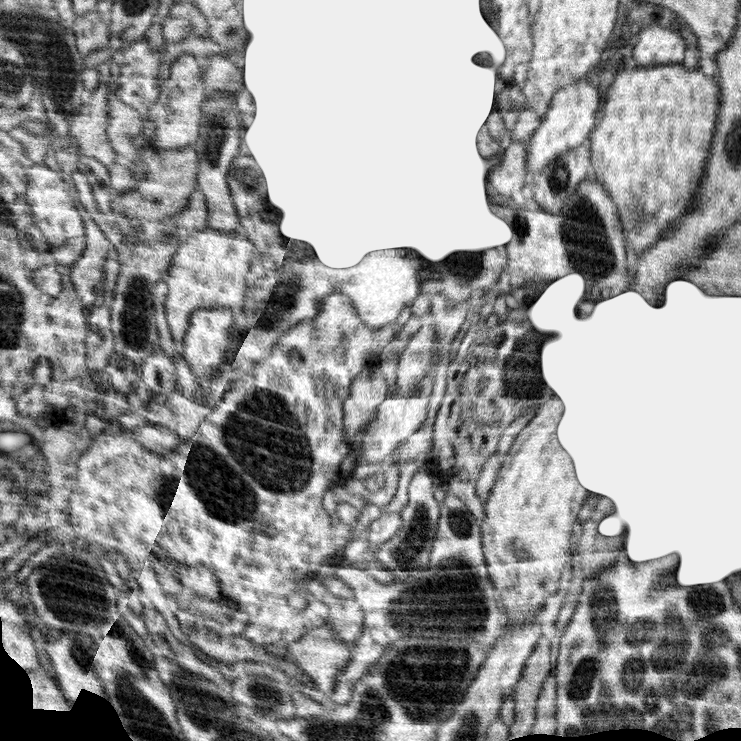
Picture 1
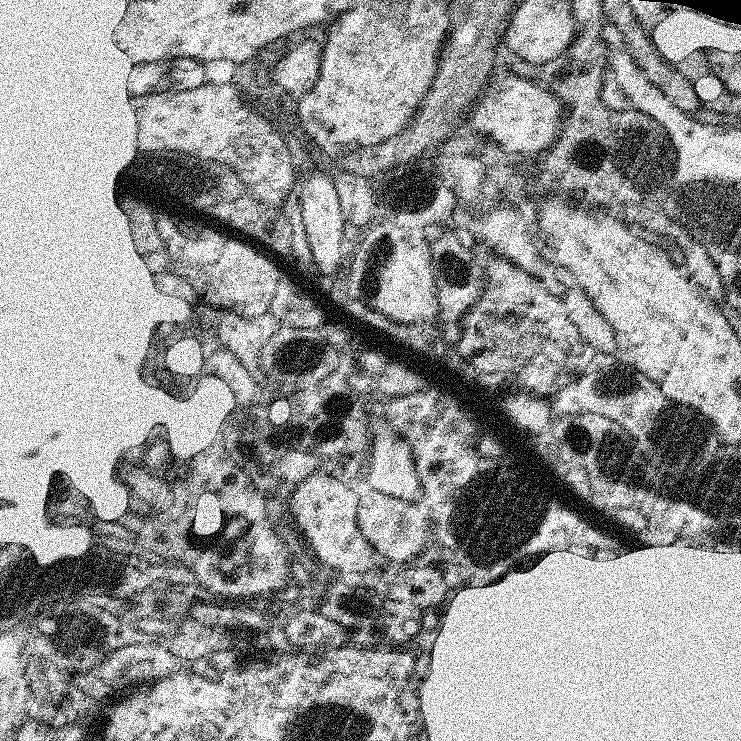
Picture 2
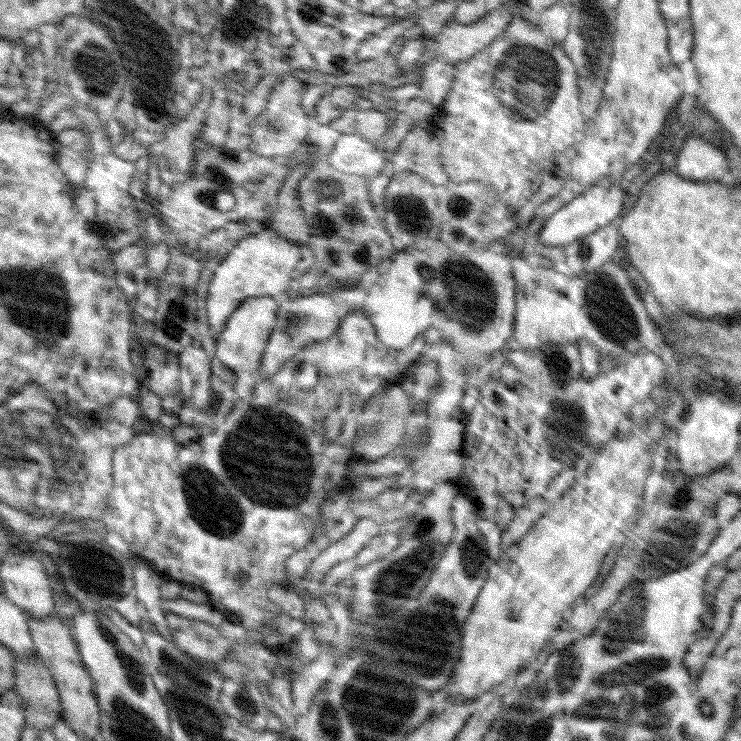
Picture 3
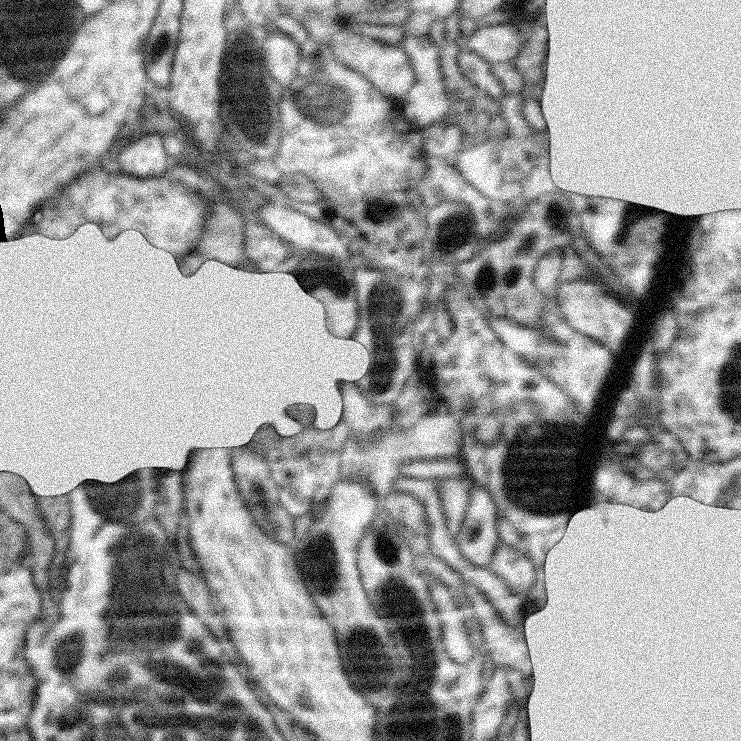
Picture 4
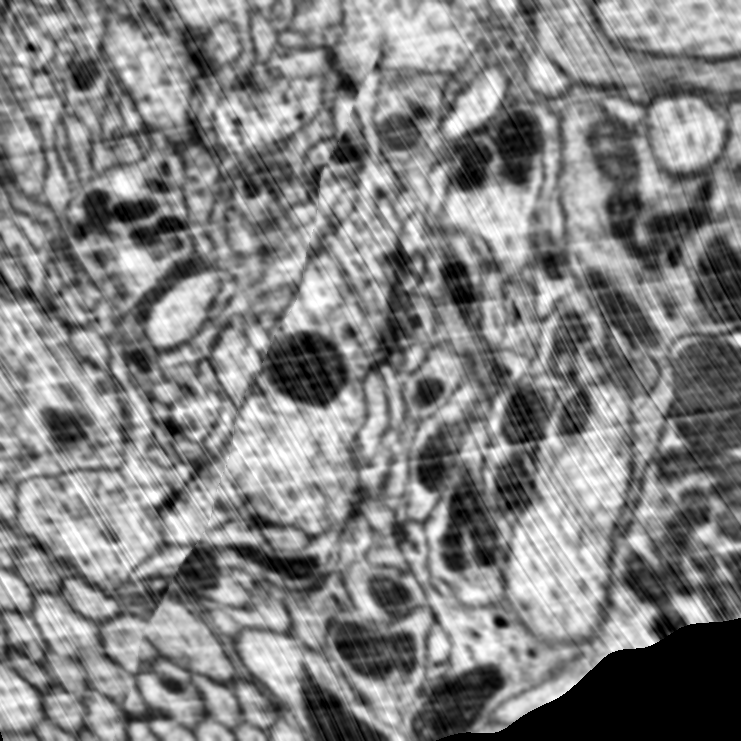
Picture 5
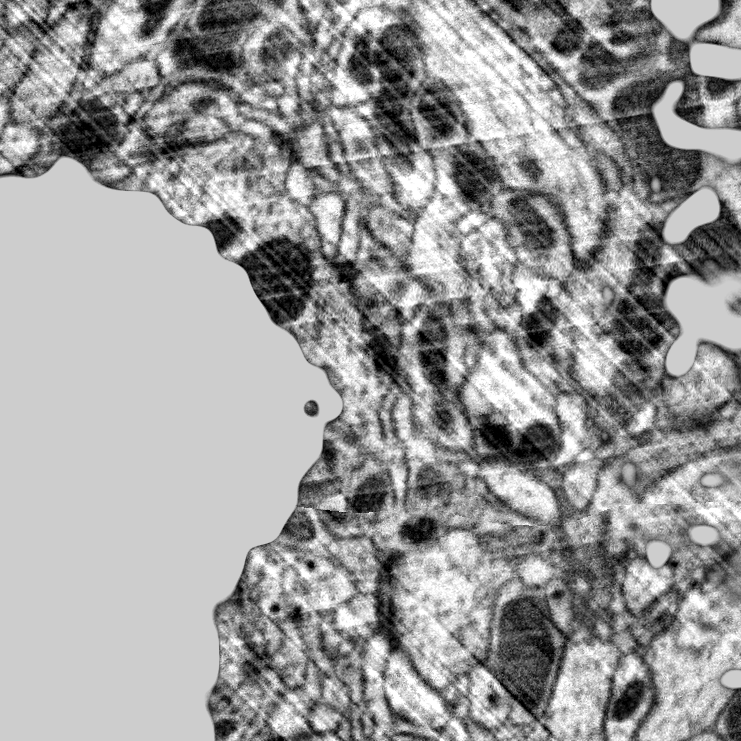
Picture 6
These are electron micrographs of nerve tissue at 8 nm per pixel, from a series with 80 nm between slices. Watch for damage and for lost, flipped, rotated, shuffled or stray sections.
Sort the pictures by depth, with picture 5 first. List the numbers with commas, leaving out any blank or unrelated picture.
5, 6, 4, 2, 3, 1

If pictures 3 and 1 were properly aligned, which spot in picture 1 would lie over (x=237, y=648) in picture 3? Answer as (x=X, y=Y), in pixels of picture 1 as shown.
(x=252, y=637)

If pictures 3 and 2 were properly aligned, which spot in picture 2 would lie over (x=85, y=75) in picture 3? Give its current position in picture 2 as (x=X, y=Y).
(x=73, y=638)

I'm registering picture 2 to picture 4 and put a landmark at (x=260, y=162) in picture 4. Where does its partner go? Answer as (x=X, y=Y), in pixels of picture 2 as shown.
(x=260, y=190)

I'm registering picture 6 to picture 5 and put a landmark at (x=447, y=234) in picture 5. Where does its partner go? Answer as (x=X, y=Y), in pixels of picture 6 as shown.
(x=436, y=372)

